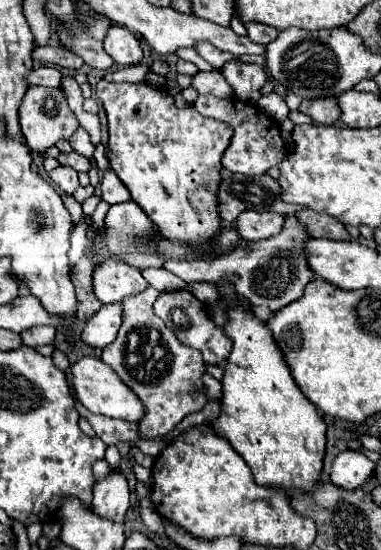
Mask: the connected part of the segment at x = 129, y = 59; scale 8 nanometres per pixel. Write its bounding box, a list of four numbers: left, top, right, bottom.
[104,26,142,66]

